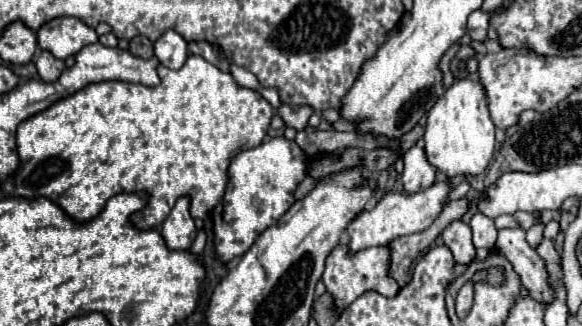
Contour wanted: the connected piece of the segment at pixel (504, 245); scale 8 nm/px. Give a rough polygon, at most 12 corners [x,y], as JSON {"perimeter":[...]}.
{"perimeter":[[521,228],[499,230],[495,248],[535,300],[551,302],[545,264]]}

